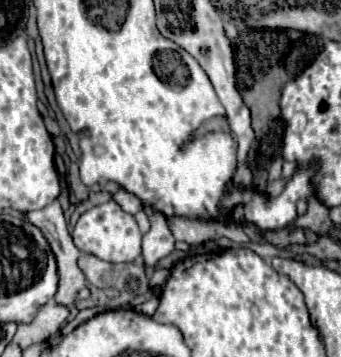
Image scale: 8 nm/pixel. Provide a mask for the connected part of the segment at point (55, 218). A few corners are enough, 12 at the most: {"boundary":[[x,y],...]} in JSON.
{"boundary":[[60,202],[28,212],[54,252],[56,302],[72,306],[86,286],[82,252],[72,242]]}

